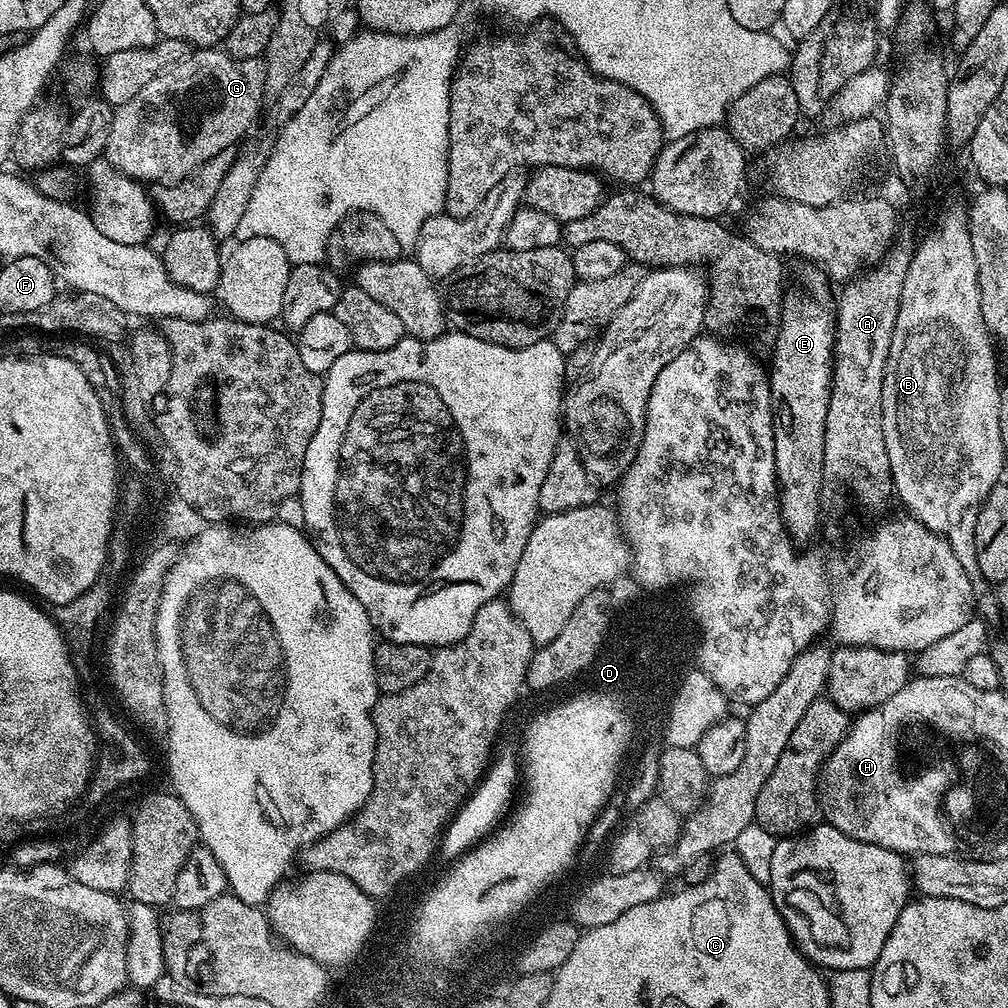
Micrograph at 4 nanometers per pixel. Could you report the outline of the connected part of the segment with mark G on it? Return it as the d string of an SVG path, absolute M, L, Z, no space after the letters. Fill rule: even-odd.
M219 47L198 48L158 73L130 102L113 111L106 155L118 171L132 180L153 180L156 186L187 180L222 150L236 148L247 137L244 135L251 130L260 107L265 104L264 66L259 59L236 60Z

